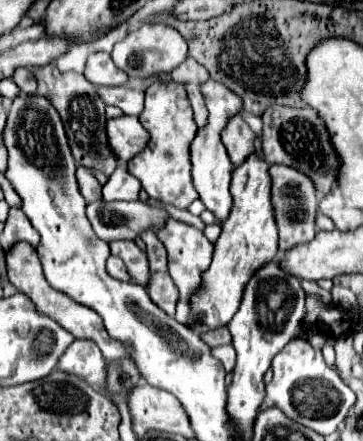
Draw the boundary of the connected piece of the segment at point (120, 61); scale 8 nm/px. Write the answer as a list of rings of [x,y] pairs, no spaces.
[[[143,24],[139,30],[129,32],[121,42],[117,42],[111,56],[113,62],[129,76],[149,78],[175,70],[187,58],[187,42],[175,28],[167,24]]]

